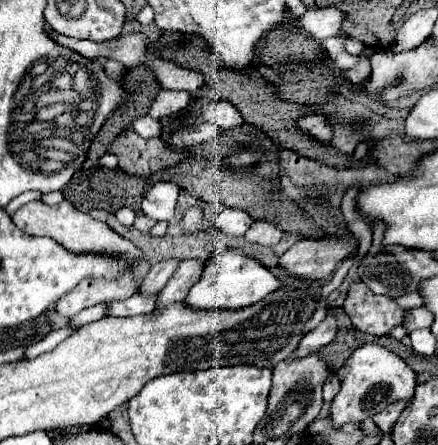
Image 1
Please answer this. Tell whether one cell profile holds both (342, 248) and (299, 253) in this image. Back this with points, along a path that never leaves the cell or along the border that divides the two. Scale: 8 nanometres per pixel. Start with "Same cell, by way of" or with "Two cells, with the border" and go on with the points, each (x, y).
Same cell, by way of (312, 248)

